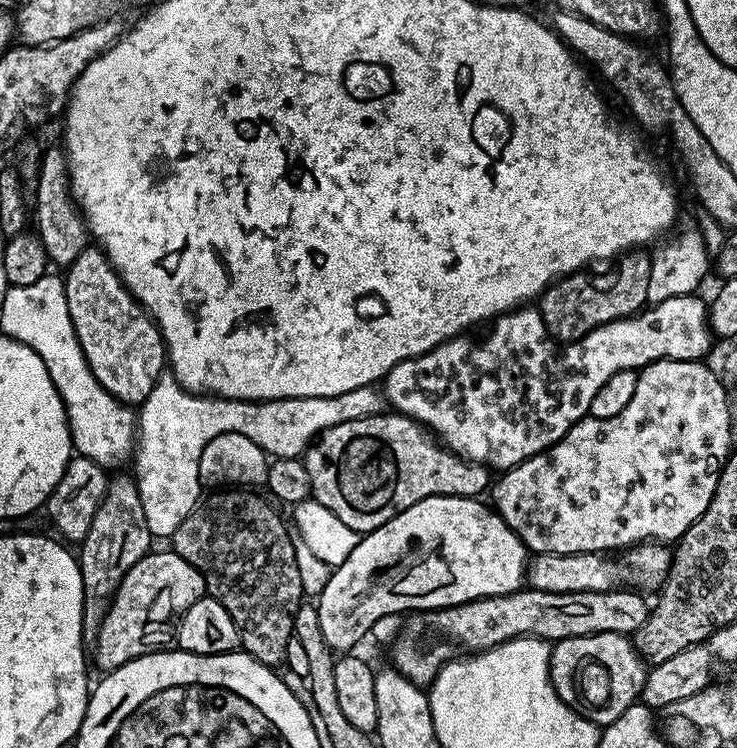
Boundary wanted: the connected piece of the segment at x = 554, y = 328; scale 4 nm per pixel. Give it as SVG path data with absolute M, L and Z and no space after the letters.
M633 250L624 253L612 266L616 268L601 276L573 274L549 284L546 291L538 297L540 317L544 319L549 337L557 342L581 340L598 326L637 315L648 304L650 290L652 256L644 252L647 251Z

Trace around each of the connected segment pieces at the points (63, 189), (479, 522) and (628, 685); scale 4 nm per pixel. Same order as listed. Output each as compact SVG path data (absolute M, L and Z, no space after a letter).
M59 146L46 148L41 155L40 172L35 181L34 230L46 250L49 263L53 267L66 270L74 260L89 247L90 233L84 223L83 213L77 207L69 186L68 161Z
M431 496L422 498L422 502L414 502L406 510L399 512L390 522L378 526L373 532L363 533L359 537L354 550L350 551L349 557L341 565L333 567L329 574L329 581L326 582L325 590L318 597L320 610L320 621L325 637L330 638L330 644L337 653L348 654L353 651L352 648L365 635L371 633L374 622L383 616L399 616L401 614L415 614L417 612L431 612L438 608L453 608L459 604L465 604L471 600L481 600L491 596L509 596L511 592L519 592L525 587L526 573L530 563L530 553L528 547L506 526L506 522L501 518L500 513L484 505L485 501L471 496Z
M599 632L552 644L550 682L558 698L598 726L614 722L618 714L637 703L647 677L646 661L636 652L635 643L622 634Z

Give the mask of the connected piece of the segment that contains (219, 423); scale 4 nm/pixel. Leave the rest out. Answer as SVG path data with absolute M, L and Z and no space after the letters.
M163 372L150 390L137 415L137 443L134 450L134 478L138 485L140 500L144 507L146 524L152 534L150 549L154 552L166 552L171 549L171 536L177 526L182 524L198 506L202 498L203 486L199 482L198 464L204 446L220 434L237 432L250 438L272 458L300 458L316 437L332 426L350 422L367 416L378 416L385 411L386 401L375 387L350 390L330 398L290 398L289 400L221 400L211 394L187 392L170 372Z

